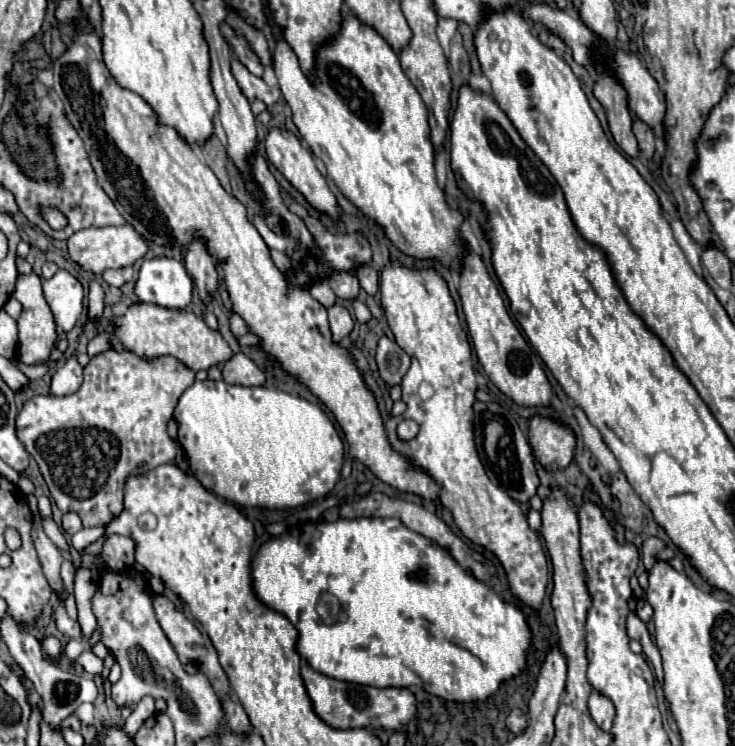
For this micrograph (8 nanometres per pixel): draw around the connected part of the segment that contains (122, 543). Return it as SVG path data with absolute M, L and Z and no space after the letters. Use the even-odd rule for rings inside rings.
M110 535L102 549L102 557L112 571L124 571L134 563L134 541L130 537Z

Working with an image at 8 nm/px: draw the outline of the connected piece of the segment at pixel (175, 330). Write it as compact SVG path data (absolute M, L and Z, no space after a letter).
M148 303L128 305L126 313L114 317L112 337L124 349L136 353L142 359L170 355L176 357L182 365L186 365L192 371L210 369L212 365L224 363L232 357L232 349L222 339L222 335L218 331L212 331L202 317L196 317L194 313L188 311L172 311Z

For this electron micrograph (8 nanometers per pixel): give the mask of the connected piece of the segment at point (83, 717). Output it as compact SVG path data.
M82 703L76 711L76 715L80 717L80 721L84 721L86 725L92 725L94 721L94 705L92 703Z

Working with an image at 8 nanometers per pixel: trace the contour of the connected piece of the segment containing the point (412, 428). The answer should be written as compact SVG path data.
M404 420L397 427L397 434L402 441L413 439L417 431L419 431L419 425L412 420Z

